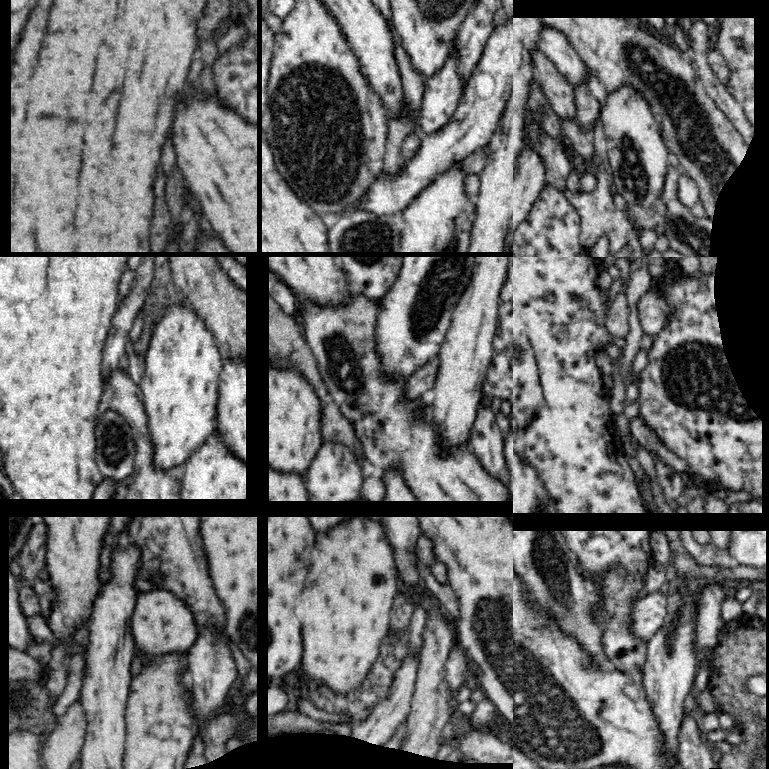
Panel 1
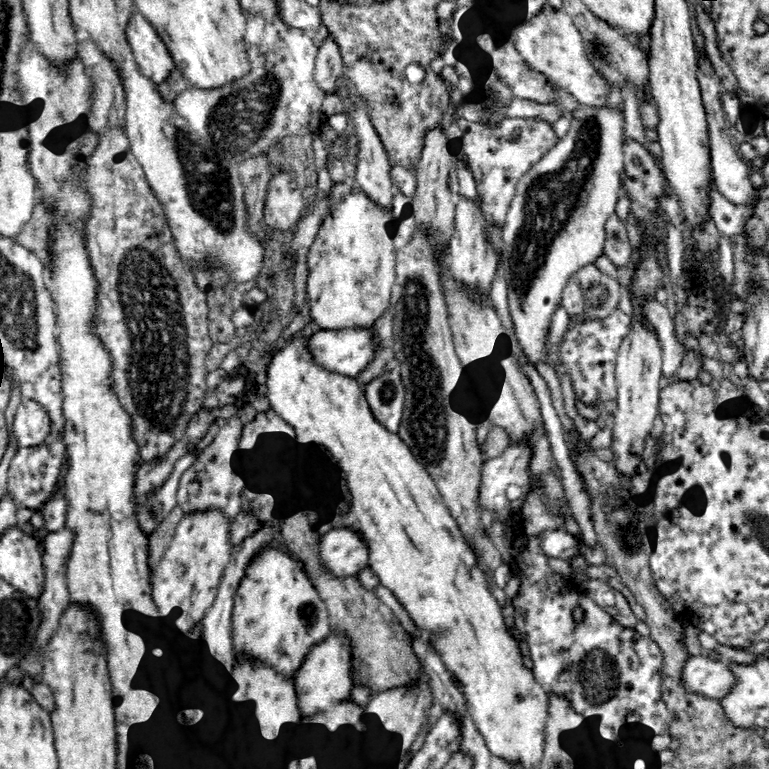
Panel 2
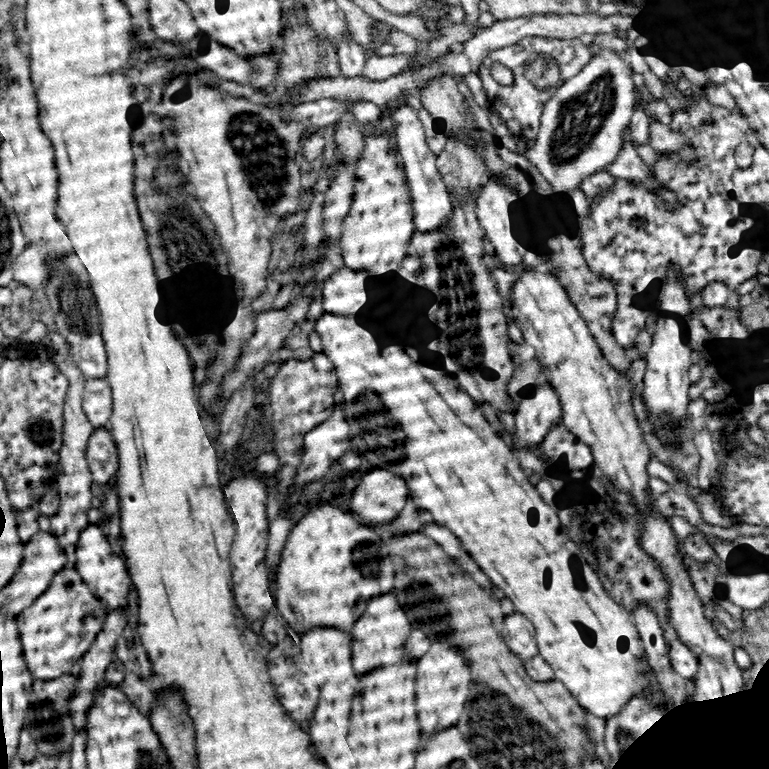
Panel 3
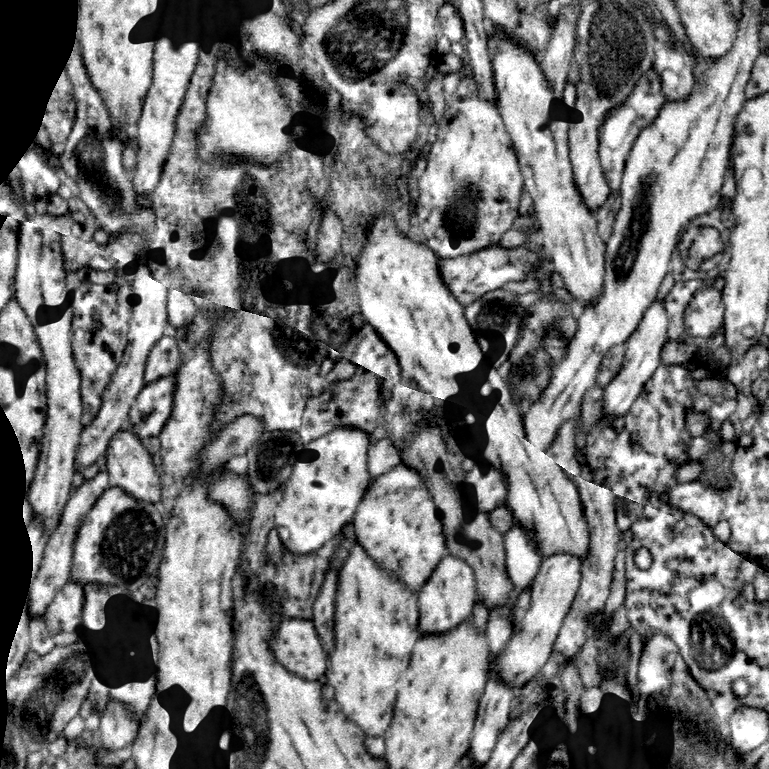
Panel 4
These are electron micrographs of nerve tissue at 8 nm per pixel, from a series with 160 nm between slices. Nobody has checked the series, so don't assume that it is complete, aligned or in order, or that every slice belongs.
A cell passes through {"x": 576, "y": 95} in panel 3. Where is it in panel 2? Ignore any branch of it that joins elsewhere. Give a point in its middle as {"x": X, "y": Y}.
{"x": 557, "y": 223}

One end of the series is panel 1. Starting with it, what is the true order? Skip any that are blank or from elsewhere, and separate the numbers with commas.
1, 4, 2, 3

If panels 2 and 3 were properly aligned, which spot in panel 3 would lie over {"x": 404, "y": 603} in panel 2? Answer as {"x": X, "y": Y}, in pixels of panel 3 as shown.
{"x": 458, "y": 526}

